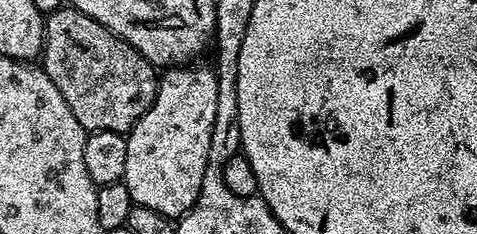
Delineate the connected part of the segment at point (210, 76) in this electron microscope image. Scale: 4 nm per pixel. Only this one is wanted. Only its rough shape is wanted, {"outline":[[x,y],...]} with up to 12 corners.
{"outline":[[170,66],[127,133],[134,204],[199,198],[215,126],[212,67]]}

